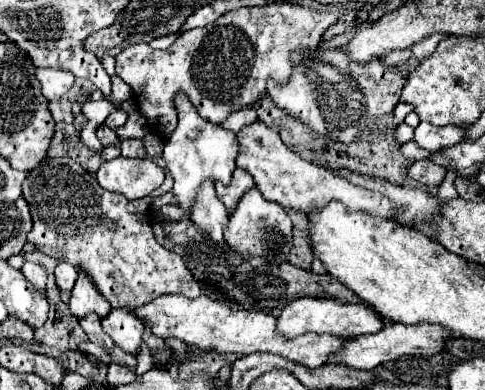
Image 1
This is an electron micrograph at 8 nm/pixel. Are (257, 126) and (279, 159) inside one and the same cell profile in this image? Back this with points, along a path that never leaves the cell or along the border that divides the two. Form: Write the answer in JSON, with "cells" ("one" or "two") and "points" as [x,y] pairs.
{"cells":"one","points":[[272,146]]}

